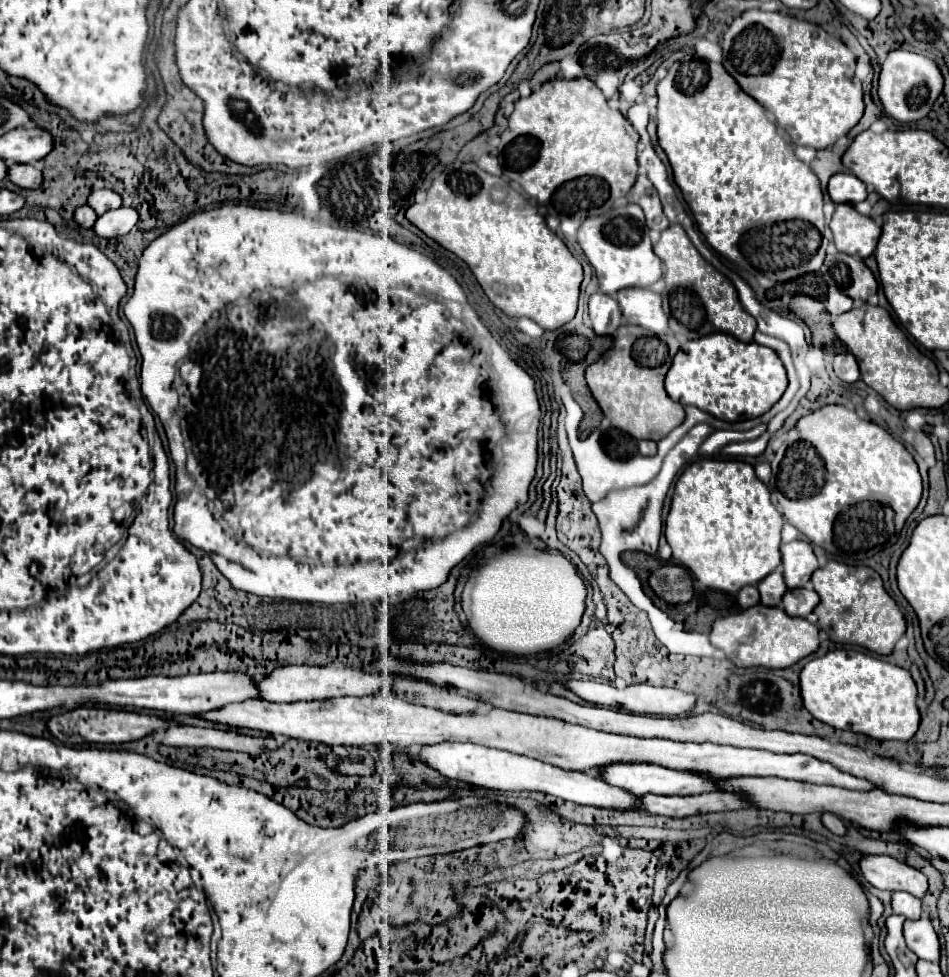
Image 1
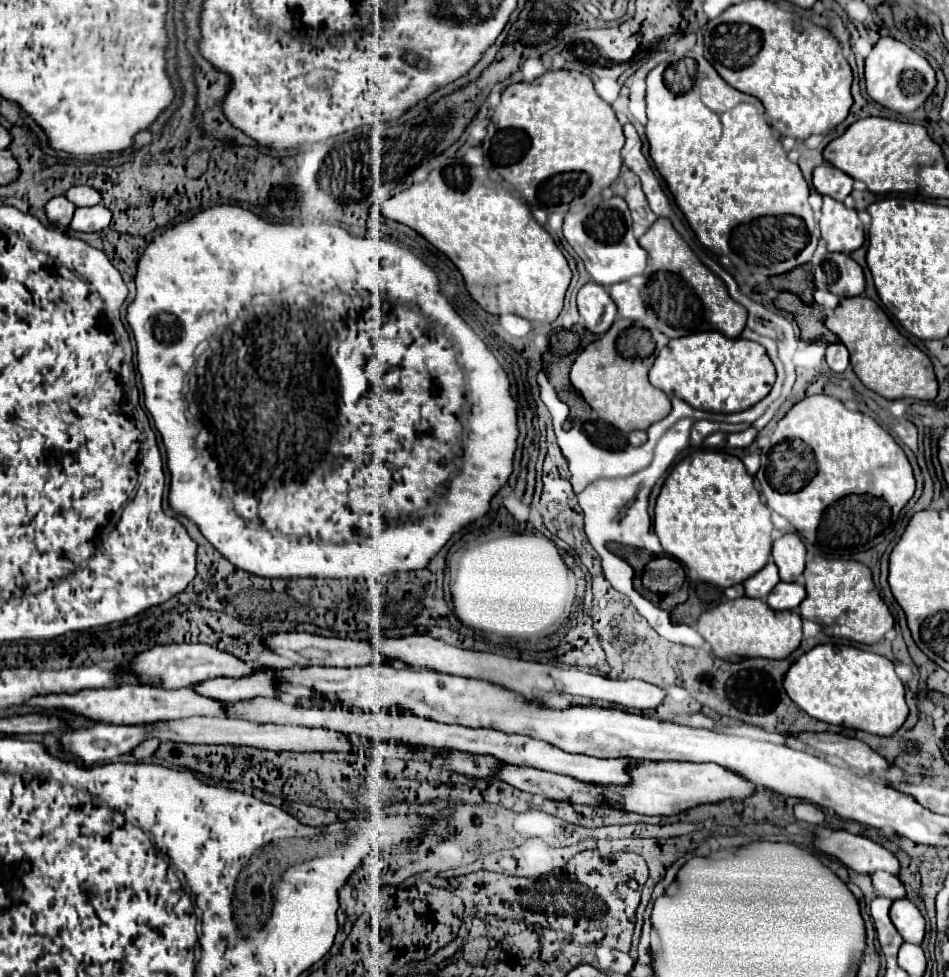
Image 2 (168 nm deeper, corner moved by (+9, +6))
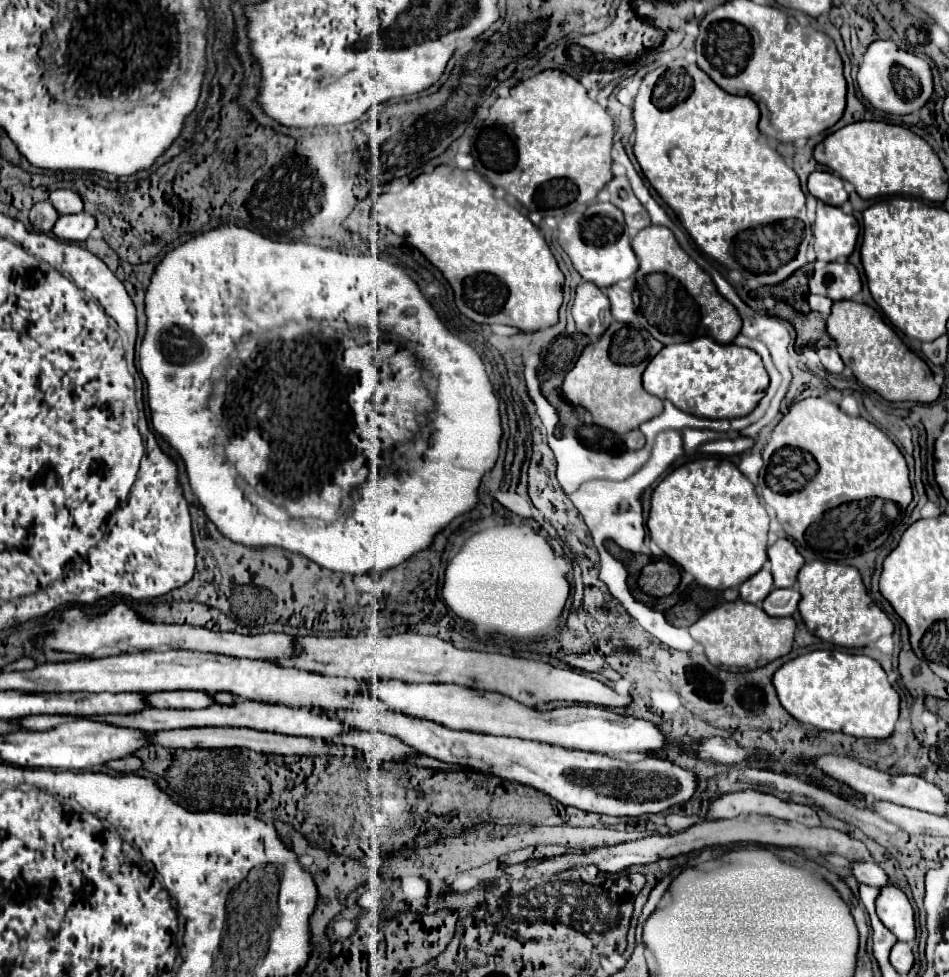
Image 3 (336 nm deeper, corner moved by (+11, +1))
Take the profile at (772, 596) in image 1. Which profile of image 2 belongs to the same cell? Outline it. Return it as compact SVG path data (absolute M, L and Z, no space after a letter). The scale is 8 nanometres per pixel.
M770 560L760 572L756 572L754 576L750 576L746 582L744 582L744 590L746 590L746 596L750 598L766 598L770 588L774 588L774 584L780 582L780 576L778 576L778 566Z

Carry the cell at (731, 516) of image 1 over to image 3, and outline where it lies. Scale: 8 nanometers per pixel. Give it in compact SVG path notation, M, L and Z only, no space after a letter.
M704 457L684 463L668 473L654 489L652 509L646 525L652 541L664 551L666 557L670 557L680 567L680 582L692 582L692 601L698 606L703 605L698 601L698 588L722 591L742 585L748 577L756 575L768 561L768 513L760 505L754 485L742 475L742 471L734 463L726 459Z

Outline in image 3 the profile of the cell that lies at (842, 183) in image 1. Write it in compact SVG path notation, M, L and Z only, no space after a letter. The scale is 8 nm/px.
M826 171L810 173L808 191L816 199L820 199L820 201L824 201L828 205L836 205L836 207L840 207L848 199L848 193L844 189L844 181L838 175L826 173Z

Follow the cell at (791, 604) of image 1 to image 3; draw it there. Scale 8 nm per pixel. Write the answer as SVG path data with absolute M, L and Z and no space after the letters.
M772 589L772 593L764 599L762 609L772 617L788 617L798 609L800 593L798 589Z

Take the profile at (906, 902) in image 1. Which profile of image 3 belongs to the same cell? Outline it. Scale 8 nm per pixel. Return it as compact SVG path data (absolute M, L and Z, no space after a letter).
M874 861L856 863L854 869L852 869L852 873L858 879L858 883L872 885L872 887L878 887L878 889L880 889L880 885L888 885L888 875Z

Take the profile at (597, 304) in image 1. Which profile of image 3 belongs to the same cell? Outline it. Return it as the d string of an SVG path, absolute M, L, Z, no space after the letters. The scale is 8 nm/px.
M580 283L576 287L572 317L576 321L576 329L592 339L600 339L614 321L608 297L594 283Z

